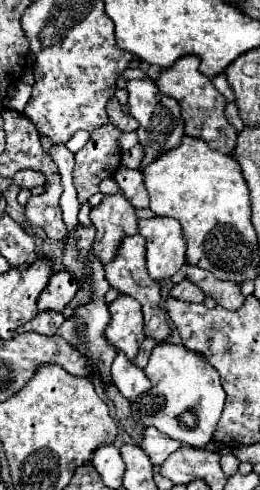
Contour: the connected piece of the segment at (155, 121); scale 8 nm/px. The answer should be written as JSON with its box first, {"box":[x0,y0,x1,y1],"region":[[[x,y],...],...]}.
{"box":[127,79,183,173],"region":[[[143,79],[143,81],[129,81],[127,83],[127,91],[129,91],[129,115],[135,117],[139,121],[139,129],[137,129],[137,137],[139,137],[139,145],[145,151],[145,157],[141,161],[139,171],[143,173],[143,169],[155,161],[155,157],[159,157],[165,151],[175,149],[181,139],[183,139],[183,119],[181,119],[181,109],[179,103],[173,101],[173,97],[161,95],[157,85],[151,79]]]}

